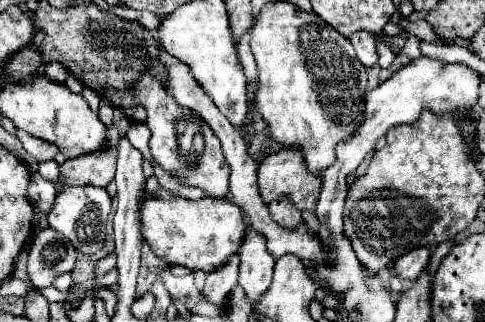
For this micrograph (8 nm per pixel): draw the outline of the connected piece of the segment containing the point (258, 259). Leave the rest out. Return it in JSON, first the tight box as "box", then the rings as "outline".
{"box":[238,226,276,304],"outline":[[[246,226],[238,256],[240,256],[238,284],[246,290],[248,300],[256,304],[272,282],[276,258],[268,254],[264,236],[260,236],[260,232],[256,232],[252,226]]]}

